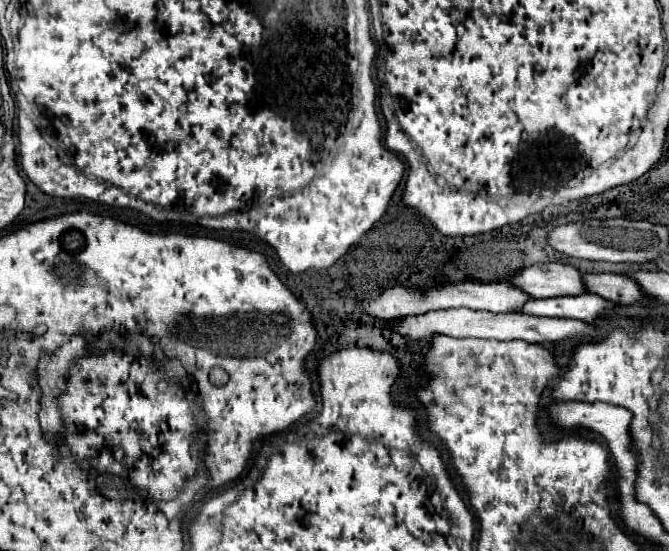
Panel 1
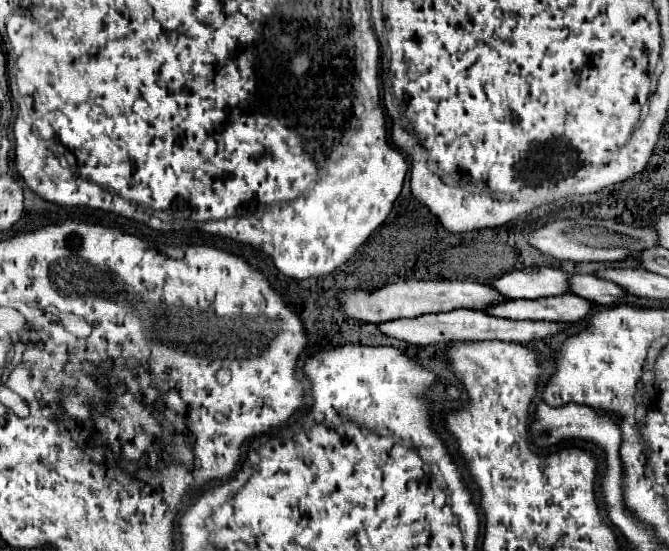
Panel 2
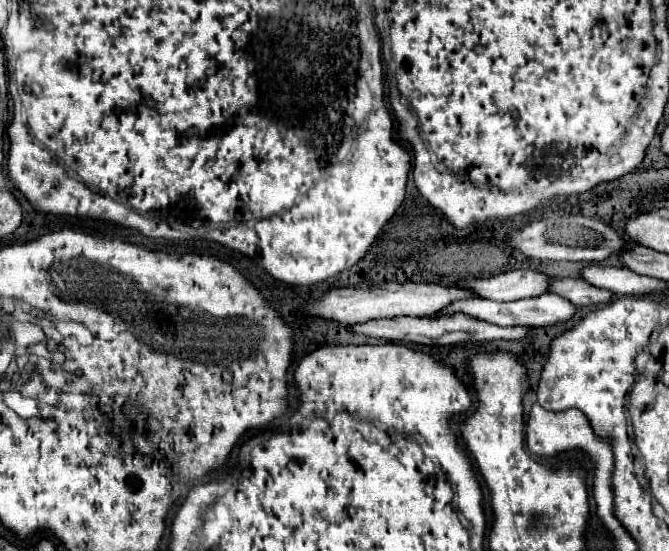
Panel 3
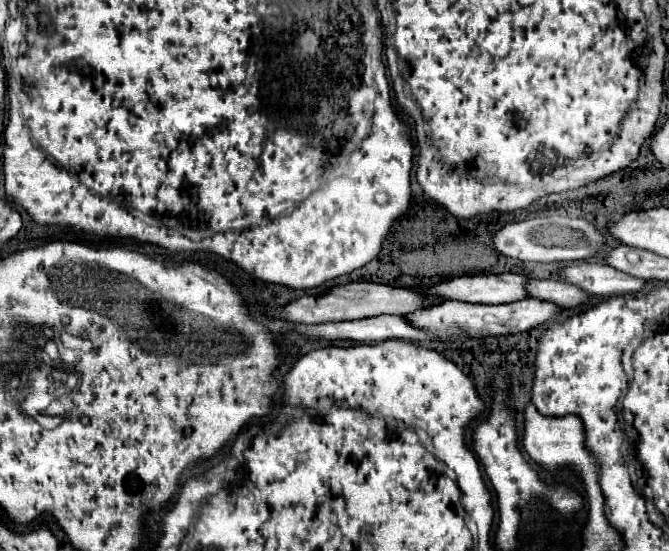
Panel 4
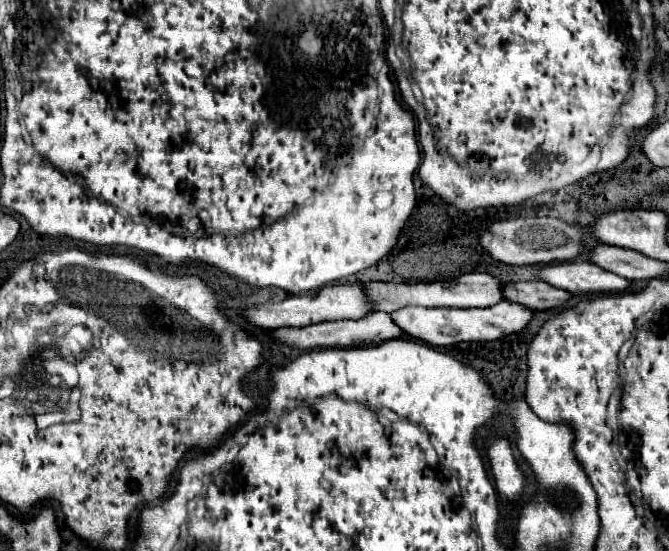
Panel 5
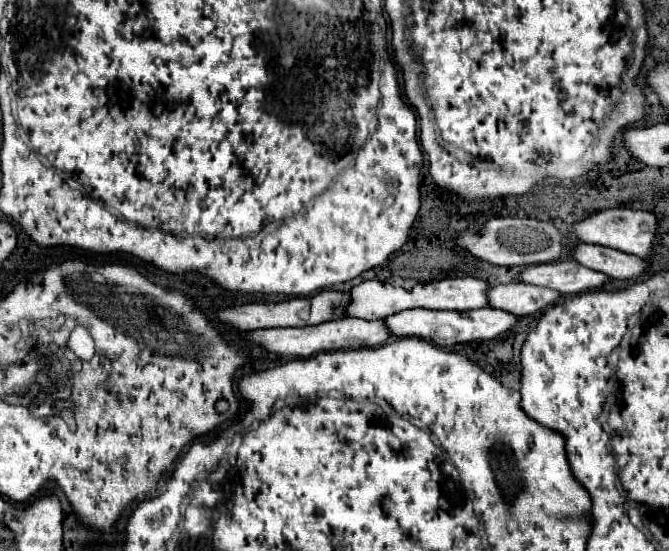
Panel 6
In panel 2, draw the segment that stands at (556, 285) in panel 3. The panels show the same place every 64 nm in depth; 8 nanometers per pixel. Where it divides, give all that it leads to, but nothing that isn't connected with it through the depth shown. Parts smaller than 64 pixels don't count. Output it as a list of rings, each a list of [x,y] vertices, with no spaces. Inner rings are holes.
[[[592,274],[570,276],[568,290],[570,290],[570,294],[584,298],[584,300],[598,304],[598,306],[616,304],[618,300],[622,300],[626,296],[624,290],[620,290],[616,286],[608,286],[608,282],[600,282],[600,278],[592,278]]]

